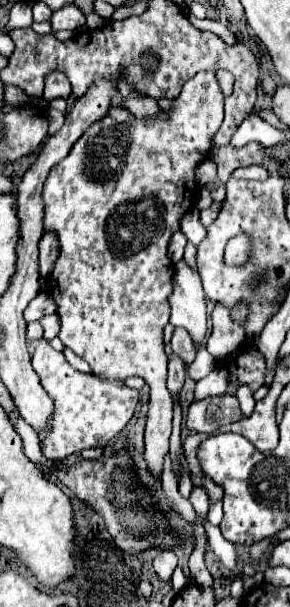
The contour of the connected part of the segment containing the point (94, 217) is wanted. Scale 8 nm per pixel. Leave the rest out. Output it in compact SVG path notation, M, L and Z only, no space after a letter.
M203 71L203 73L195 75L193 79L189 79L183 85L181 93L173 99L171 109L161 111L153 119L137 119L137 117L133 117L133 113L129 109L111 105L107 115L101 121L95 121L81 135L81 139L75 141L69 155L51 169L51 173L45 181L45 189L43 189L43 205L45 205L43 227L45 227L45 231L57 233L59 243L61 243L61 253L59 253L59 259L57 259L55 269L51 273L51 279L49 279L49 295L55 299L57 313L59 313L59 319L61 319L59 339L63 341L65 347L73 349L79 357L83 357L91 365L93 375L97 375L101 379L121 379L121 381L125 381L127 377L137 375L137 377L143 377L147 381L147 385L151 387L151 407L149 407L147 429L145 429L145 461L147 461L147 469L149 469L149 473L155 481L161 481L163 461L165 461L165 455L169 453L169 435L171 435L171 393L165 387L167 355L163 351L163 329L169 323L169 311L171 311L169 309L169 293L173 293L173 261L167 257L167 247L169 247L171 235L179 229L181 217L197 201L199 185L197 185L197 179L195 179L195 169L197 169L197 165L201 165L201 161L209 159L209 153L213 149L213 137L223 123L223 99L225 97L223 97L223 93L217 85L215 71Z

